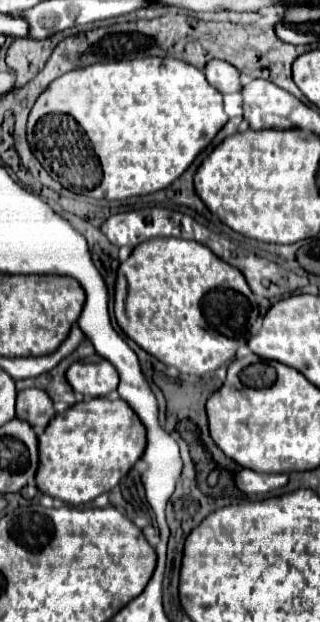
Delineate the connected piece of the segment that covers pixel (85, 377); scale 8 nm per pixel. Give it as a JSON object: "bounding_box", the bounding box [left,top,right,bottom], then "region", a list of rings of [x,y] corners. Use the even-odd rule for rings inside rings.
{"bounding_box":[66,355,118,397],"region":[[[90,355],[70,365],[66,379],[84,397],[106,397],[118,387],[118,371],[100,355]]]}

